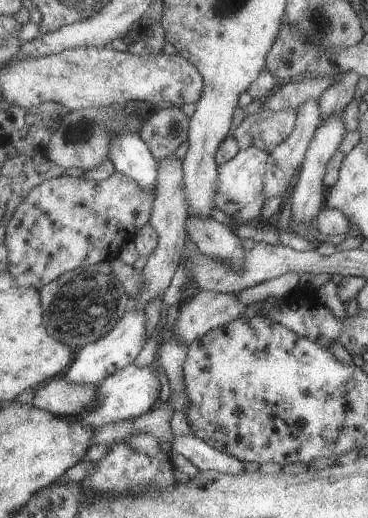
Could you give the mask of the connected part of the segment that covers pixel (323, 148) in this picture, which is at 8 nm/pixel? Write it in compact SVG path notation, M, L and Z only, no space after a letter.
M341 113L326 117L316 127L305 150L302 163L291 183L293 185L293 192L291 193L290 215L295 221L307 225L311 218L316 217L318 211L323 207L325 189L322 185L322 177L325 173L325 166L327 160L333 155L333 152L337 149L346 133L345 127L341 122Z

